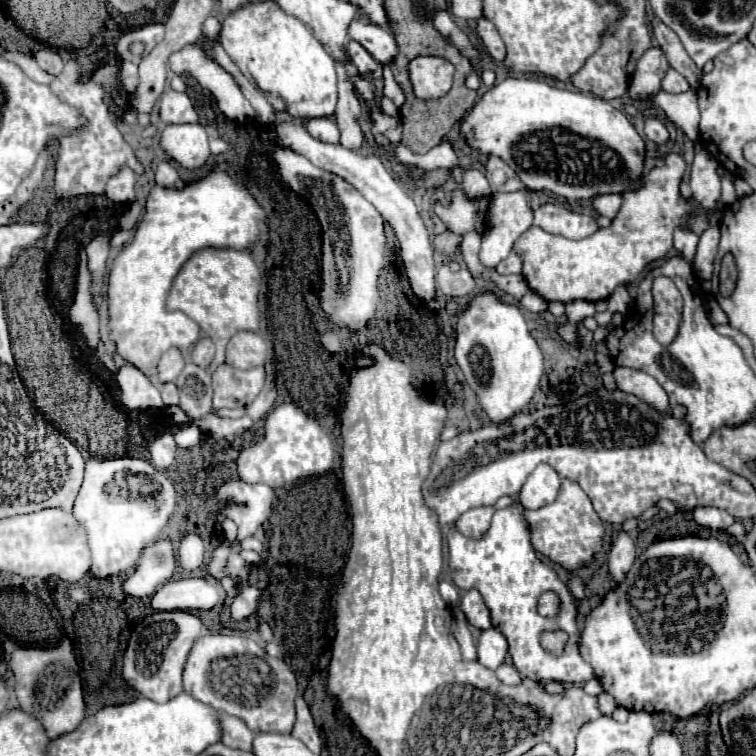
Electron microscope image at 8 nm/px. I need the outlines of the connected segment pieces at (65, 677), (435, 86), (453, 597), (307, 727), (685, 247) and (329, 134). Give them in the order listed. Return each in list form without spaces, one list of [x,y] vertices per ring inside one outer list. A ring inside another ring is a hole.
[[[64,638],[58,646],[48,650],[16,648],[10,658],[10,670],[14,674],[14,692],[18,696],[20,710],[36,718],[50,740],[78,728],[84,718],[84,696],[70,640]]]
[[[418,56],[408,62],[408,76],[416,98],[434,100],[448,94],[454,80],[454,66],[446,58]]]
[[[440,582],[440,594],[442,594],[442,598],[448,602],[448,604],[456,604],[458,602],[458,598],[460,598],[460,592],[458,592],[458,588],[454,586],[454,584],[450,584],[450,582]]]
[[[296,698],[296,724],[294,724],[292,736],[298,738],[298,740],[302,740],[312,752],[320,754],[322,740],[320,740],[320,734],[316,730],[314,718],[312,718],[310,708],[308,708],[308,704],[306,704],[304,698]]]
[[[676,228],[674,232],[674,248],[680,252],[680,256],[684,256],[686,260],[692,262],[694,252],[696,252],[696,244],[698,244],[698,236],[686,228]]]
[[[310,118],[306,124],[306,130],[310,136],[322,140],[322,142],[332,142],[336,144],[340,140],[340,130],[334,118]]]

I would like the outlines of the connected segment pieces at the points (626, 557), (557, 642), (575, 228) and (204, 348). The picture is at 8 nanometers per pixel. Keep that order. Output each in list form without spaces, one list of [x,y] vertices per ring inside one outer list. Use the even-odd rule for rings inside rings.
[[[620,532],[608,552],[608,568],[616,582],[622,582],[636,558],[636,546],[626,532]]]
[[[546,632],[546,634],[542,634],[544,648],[548,648],[554,654],[560,654],[562,652],[566,640],[568,640],[568,636],[564,632]]]
[[[542,204],[538,210],[534,210],[534,225],[572,240],[586,238],[598,230],[598,224],[592,216],[572,212],[558,204]]]
[[[210,338],[198,340],[198,344],[192,350],[192,362],[200,368],[208,368],[214,358],[214,342]]]

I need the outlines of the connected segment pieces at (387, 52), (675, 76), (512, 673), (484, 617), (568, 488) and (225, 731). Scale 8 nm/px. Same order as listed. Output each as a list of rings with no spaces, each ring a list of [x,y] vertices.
[[[354,18],[350,22],[348,34],[352,40],[360,42],[380,64],[392,62],[392,58],[398,52],[398,44],[394,40],[394,34],[380,28],[378,24],[366,22],[364,18]]]
[[[670,68],[666,72],[666,78],[662,80],[662,90],[672,92],[672,94],[682,94],[682,92],[688,92],[690,90],[690,84],[686,82],[686,78],[682,74],[678,74],[676,70]]]
[[[502,664],[498,670],[496,670],[496,676],[504,682],[504,684],[518,684],[520,682],[520,674],[514,666],[510,664]]]
[[[468,590],[462,594],[460,602],[456,604],[456,608],[460,612],[464,612],[466,620],[474,626],[474,628],[480,628],[480,630],[486,630],[490,628],[490,612],[480,596],[478,590]]]
[[[562,480],[558,498],[552,504],[548,504],[540,510],[524,510],[524,518],[532,526],[534,550],[562,566],[568,566],[568,568],[582,566],[602,546],[602,536],[604,536],[602,520],[598,518],[596,510],[592,508],[592,502],[584,494],[584,490],[572,480]]]
[[[222,714],[222,742],[228,748],[238,748],[238,750],[252,750],[254,742],[254,730],[246,726],[240,718],[234,718],[230,714]]]

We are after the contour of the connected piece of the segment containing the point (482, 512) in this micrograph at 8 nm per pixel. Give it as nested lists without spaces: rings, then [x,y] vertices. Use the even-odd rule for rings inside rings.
[[[492,506],[472,508],[472,510],[468,510],[466,514],[462,514],[462,516],[456,520],[456,526],[458,526],[458,530],[460,530],[464,536],[478,538],[478,536],[480,536],[482,532],[486,532],[486,528],[490,526],[492,514],[494,514],[494,508],[492,508]]]

